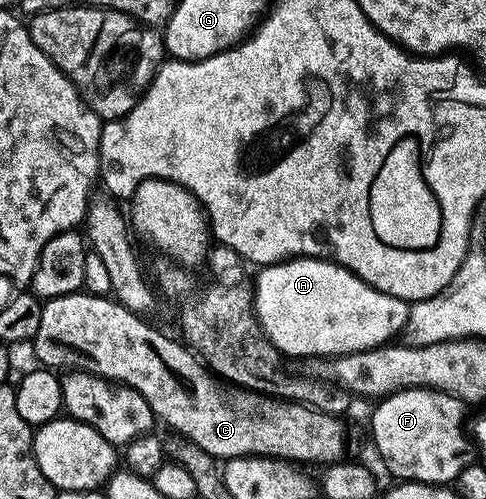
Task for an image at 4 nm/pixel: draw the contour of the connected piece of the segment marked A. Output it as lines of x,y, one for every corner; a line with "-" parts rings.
294,257
286,259
284,263
271,263
260,268
255,282
255,310
257,319
261,322
261,328
265,330
265,335
281,350
282,356
289,355
325,355
324,357
336,357
338,355
350,355
356,351
372,351
374,347
379,347
390,342
392,335
397,335
406,330
409,322
410,304
404,299
396,299
371,285
367,285
358,275
351,274
346,267
340,267
338,263
328,259
315,259
312,257

